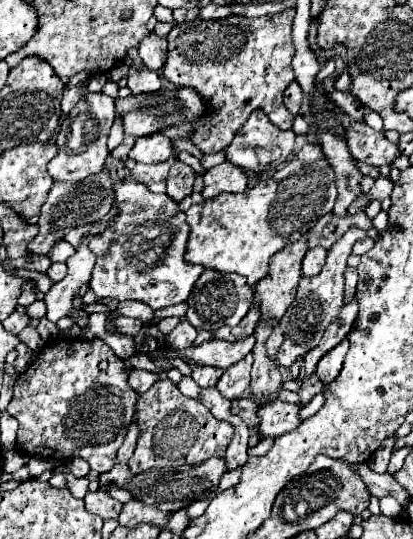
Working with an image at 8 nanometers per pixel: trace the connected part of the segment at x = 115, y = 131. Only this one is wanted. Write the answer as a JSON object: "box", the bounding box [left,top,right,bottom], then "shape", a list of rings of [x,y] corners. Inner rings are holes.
{"box":[107,117,124,152],"shape":[[[123,117],[115,118],[115,121],[111,127],[107,141],[107,146],[110,152],[117,146],[119,146],[123,141],[124,130],[123,130],[122,119]]]}

